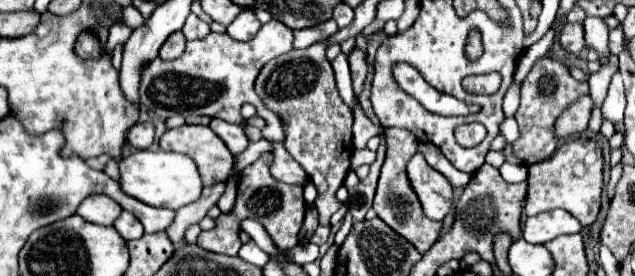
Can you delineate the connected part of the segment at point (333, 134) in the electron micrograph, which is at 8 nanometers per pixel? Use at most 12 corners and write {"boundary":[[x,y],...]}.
{"boundary":[[329,44],[269,60],[255,92],[285,128],[285,148],[339,210],[353,114],[339,98]]}

